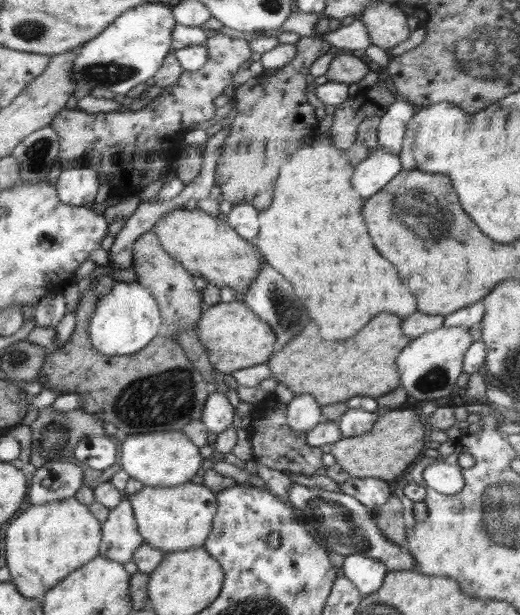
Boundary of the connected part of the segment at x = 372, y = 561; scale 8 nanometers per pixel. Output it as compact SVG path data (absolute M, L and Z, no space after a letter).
M361 553L345 557L342 567L345 577L353 582L363 597L379 590L389 571L380 560Z

